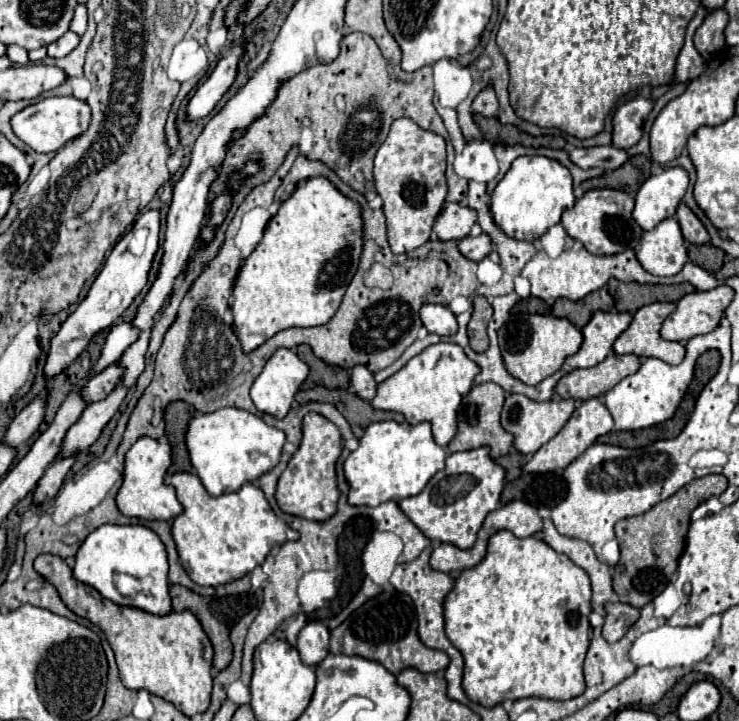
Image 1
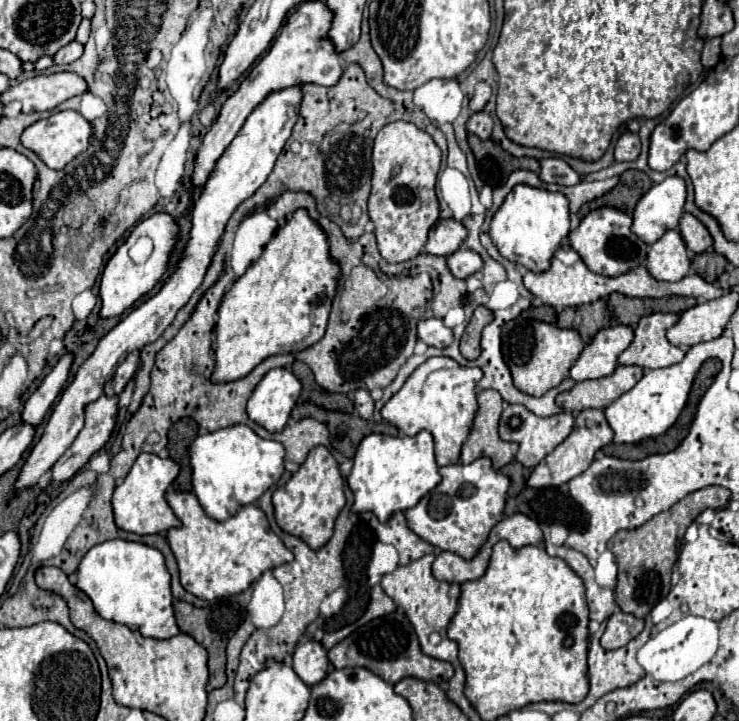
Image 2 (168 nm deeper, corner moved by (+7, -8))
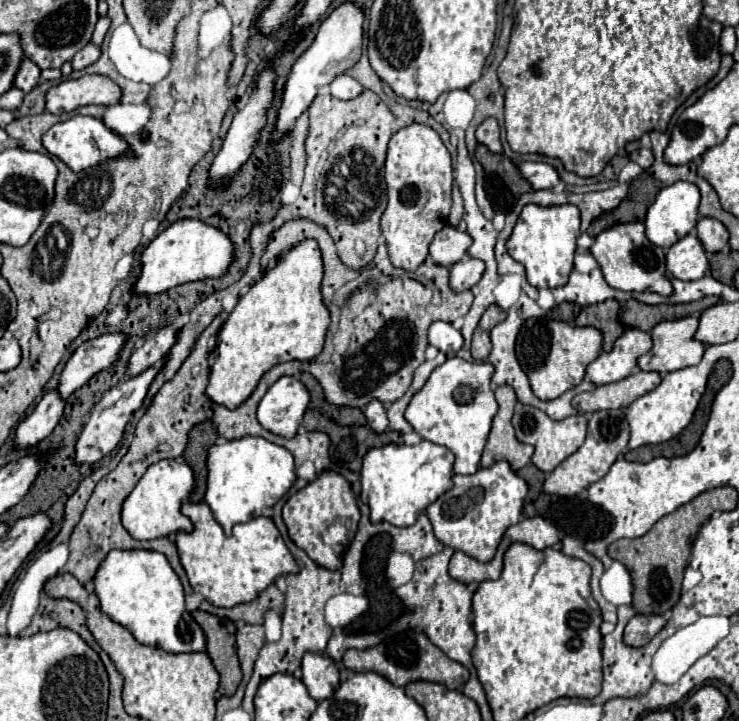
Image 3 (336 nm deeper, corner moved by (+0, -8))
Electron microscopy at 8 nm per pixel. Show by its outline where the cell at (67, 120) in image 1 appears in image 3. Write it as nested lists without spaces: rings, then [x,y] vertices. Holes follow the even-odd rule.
[[[73,116],[67,122],[59,122],[55,124],[45,136],[43,136],[43,146],[49,150],[49,154],[57,156],[59,160],[63,160],[73,172],[81,172],[85,168],[91,168],[95,164],[101,164],[105,160],[111,158],[119,158],[123,152],[127,154],[131,148],[129,144],[115,134],[113,130],[109,130],[103,120],[99,118],[91,118],[91,116]]]

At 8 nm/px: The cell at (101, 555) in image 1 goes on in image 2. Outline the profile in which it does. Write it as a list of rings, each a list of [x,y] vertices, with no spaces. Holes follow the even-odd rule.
[[[106,540],[86,552],[76,576],[76,586],[86,592],[102,618],[138,630],[142,636],[160,640],[172,638],[180,632],[172,610],[170,574],[164,566],[164,556],[156,548],[140,542]]]

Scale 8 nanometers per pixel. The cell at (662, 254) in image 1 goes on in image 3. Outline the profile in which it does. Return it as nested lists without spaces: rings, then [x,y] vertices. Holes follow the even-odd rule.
[[[695,232],[687,234],[667,250],[667,270],[679,280],[699,280],[707,274],[709,260]]]

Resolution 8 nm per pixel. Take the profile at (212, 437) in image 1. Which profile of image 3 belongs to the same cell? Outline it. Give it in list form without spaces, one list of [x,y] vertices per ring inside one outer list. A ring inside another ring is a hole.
[[[255,436],[211,446],[207,456],[207,470],[209,476],[205,502],[209,504],[215,520],[221,524],[227,536],[235,524],[243,524],[251,518],[267,514],[269,508],[273,508],[297,480],[291,452]]]

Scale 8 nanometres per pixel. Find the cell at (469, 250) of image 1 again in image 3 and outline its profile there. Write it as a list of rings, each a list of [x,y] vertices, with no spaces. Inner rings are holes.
[[[465,256],[457,264],[451,266],[451,278],[449,278],[449,288],[453,292],[465,292],[471,290],[483,276],[485,264],[481,260],[475,260],[471,256]]]

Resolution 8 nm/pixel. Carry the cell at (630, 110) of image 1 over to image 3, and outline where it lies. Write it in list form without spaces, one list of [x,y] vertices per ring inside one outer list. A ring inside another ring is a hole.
[[[641,148],[641,150],[635,150],[631,156],[629,156],[635,164],[639,164],[641,168],[649,168],[653,164],[653,152],[649,148]]]

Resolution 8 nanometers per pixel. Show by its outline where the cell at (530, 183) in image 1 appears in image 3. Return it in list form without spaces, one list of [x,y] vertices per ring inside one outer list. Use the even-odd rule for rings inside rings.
[[[529,204],[523,208],[513,234],[507,242],[509,254],[521,262],[527,270],[527,280],[533,288],[557,288],[565,286],[569,280],[569,272],[573,270],[573,258],[575,258],[575,240],[579,236],[579,212],[577,206],[565,204],[565,206],[535,206]]]

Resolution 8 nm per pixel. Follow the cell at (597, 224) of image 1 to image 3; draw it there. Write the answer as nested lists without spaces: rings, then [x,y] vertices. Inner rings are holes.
[[[641,222],[617,224],[601,232],[591,246],[591,254],[599,262],[599,268],[607,284],[617,290],[631,290],[631,292],[649,290],[661,296],[673,294],[673,284],[667,278],[667,268],[665,268],[665,250],[659,246],[651,246],[651,242],[645,236],[645,226]]]

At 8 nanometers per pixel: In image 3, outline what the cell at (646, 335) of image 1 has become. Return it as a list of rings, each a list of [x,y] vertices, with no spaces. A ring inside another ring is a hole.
[[[695,316],[657,324],[651,330],[653,348],[639,358],[639,368],[665,374],[699,364],[705,352],[705,344],[693,338],[697,324],[699,320]]]

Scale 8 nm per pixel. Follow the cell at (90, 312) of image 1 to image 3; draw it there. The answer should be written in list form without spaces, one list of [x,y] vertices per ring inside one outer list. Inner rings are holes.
[[[179,220],[163,230],[141,254],[141,278],[135,284],[133,292],[137,294],[157,294],[165,292],[173,286],[207,280],[207,278],[221,278],[235,260],[235,244],[223,230],[209,226],[201,220]]]

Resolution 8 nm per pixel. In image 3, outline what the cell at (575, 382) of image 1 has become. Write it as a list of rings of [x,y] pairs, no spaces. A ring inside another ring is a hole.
[[[635,370],[625,380],[597,386],[591,392],[577,394],[573,398],[573,406],[581,414],[591,414],[597,410],[611,410],[611,408],[627,408],[633,400],[657,388],[657,384],[661,384],[661,374]]]

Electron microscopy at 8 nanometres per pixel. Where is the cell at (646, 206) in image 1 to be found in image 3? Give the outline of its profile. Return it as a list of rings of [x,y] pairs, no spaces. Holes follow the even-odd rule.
[[[675,182],[671,186],[665,186],[655,202],[649,206],[647,210],[647,218],[645,218],[645,228],[647,228],[647,236],[653,244],[661,246],[661,248],[669,248],[673,246],[677,240],[681,240],[683,236],[687,236],[699,218],[699,188],[691,182]]]

